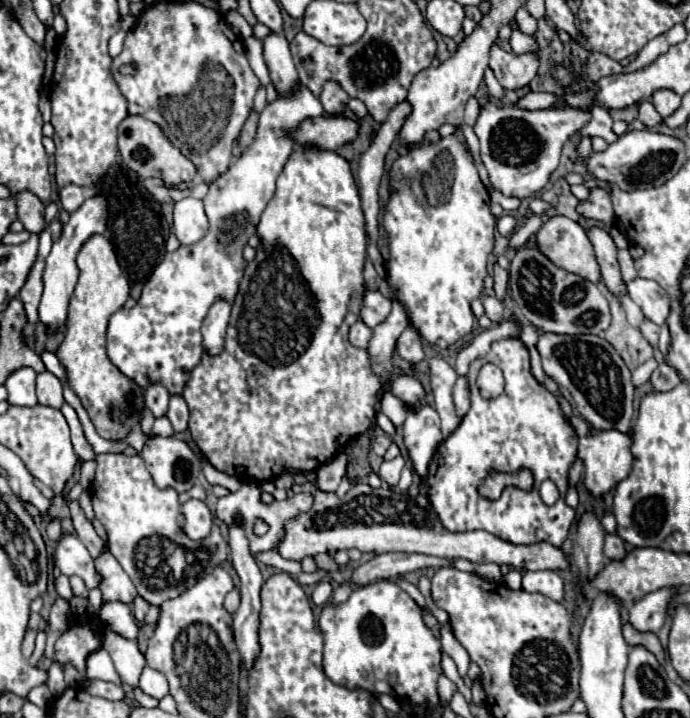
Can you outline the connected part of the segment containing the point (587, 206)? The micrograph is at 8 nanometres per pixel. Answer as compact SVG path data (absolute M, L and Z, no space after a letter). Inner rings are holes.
M590 189L590 199L582 201L578 205L578 211L584 217L598 219L598 221L602 221L606 225L616 219L614 211L612 211L612 203L610 203L610 193L606 189Z

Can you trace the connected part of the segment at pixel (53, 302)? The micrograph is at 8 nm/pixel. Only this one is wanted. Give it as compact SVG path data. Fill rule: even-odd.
M90 197L84 201L84 205L80 209L76 209L68 223L64 225L64 231L60 235L58 241L54 241L50 255L46 257L46 269L44 269L44 295L38 307L40 313L40 321L48 325L48 331L56 331L56 329L64 329L66 323L66 309L68 309L68 301L70 295L74 291L76 279L78 279L78 267L76 267L76 255L80 251L80 247L98 233L106 231L106 213L104 213L104 201L100 201L100 197Z

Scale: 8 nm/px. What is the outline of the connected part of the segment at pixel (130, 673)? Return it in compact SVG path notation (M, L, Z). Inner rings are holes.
M106 629L102 633L102 647L110 653L118 675L132 688L138 687L142 669L146 665L144 655L138 651L138 643Z

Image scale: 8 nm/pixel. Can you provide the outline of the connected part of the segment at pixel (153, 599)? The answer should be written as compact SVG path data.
M104 453L96 457L96 477L90 485L90 495L92 495L92 505L96 519L106 527L108 531L108 549L116 557L116 561L122 565L122 569L128 573L128 577L134 581L138 595L142 595L150 605L160 605L166 599L178 597L184 589L188 589L194 581L184 581L178 579L178 583L168 583L164 573L160 569L150 569L146 573L136 565L134 551L138 543L144 537L160 535L176 545L180 545L180 527L176 523L176 517L180 513L180 503L178 503L178 493L174 489L156 489L144 461L140 455L134 457L124 457L120 453Z

